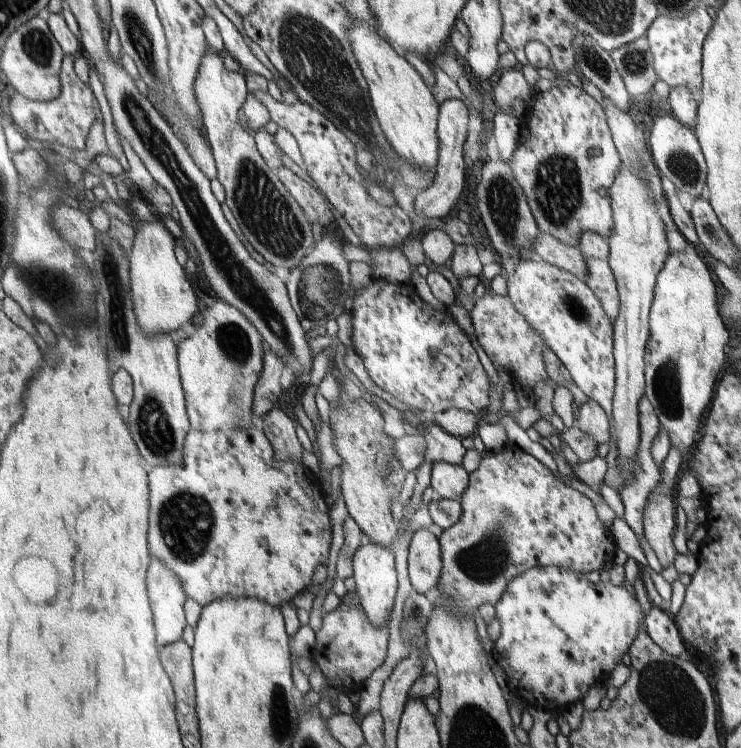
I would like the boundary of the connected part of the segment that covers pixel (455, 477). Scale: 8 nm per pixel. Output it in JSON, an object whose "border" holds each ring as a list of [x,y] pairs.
{"border":[[[444,461],[432,463],[430,485],[435,489],[436,497],[460,501],[469,480],[470,475],[462,465]]]}

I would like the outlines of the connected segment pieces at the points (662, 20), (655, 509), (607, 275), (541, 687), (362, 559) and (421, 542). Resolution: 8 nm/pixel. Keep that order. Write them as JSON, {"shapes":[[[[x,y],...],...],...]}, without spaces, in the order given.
{"shapes":[[[[698,4],[688,14],[680,17],[659,14],[646,31],[649,49],[653,56],[653,67],[657,78],[670,86],[687,86],[698,104],[702,98],[702,45],[711,31],[713,20],[706,11],[706,6]]],[[[662,478],[645,502],[642,524],[646,540],[665,568],[673,564],[678,553],[672,543],[676,528],[676,502],[672,500],[675,494],[661,482]]],[[[588,255],[583,257],[587,268],[585,283],[597,296],[599,303],[614,326],[620,310],[620,299],[612,269],[607,260],[595,259]]],[[[557,566],[551,567],[534,567],[529,571],[523,572],[516,579],[512,580],[502,598],[495,606],[496,617],[501,624],[501,634],[498,640],[494,642],[493,654],[495,661],[499,664],[506,676],[507,685],[512,694],[523,699],[526,703],[533,702],[537,706],[544,708],[560,705],[564,708],[571,705],[573,702],[582,701],[588,694],[590,686],[596,682],[606,681],[612,670],[621,663],[622,656],[629,652],[634,639],[643,628],[643,608],[635,594],[629,592],[624,587],[613,586],[610,582],[592,583],[587,575],[575,573],[566,567],[558,568]]],[[[375,542],[360,545],[351,560],[353,564],[353,578],[356,583],[355,591],[365,608],[369,621],[375,627],[381,627],[388,620],[388,614],[394,606],[396,598],[396,568],[394,568],[394,554],[390,547]]],[[[428,528],[415,529],[409,544],[408,574],[414,591],[426,594],[441,580],[441,548]]]]}

